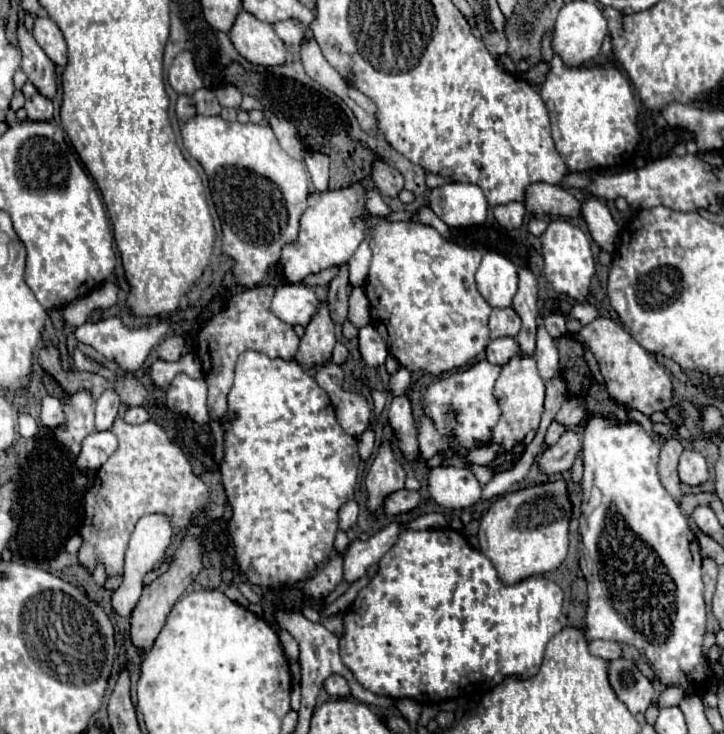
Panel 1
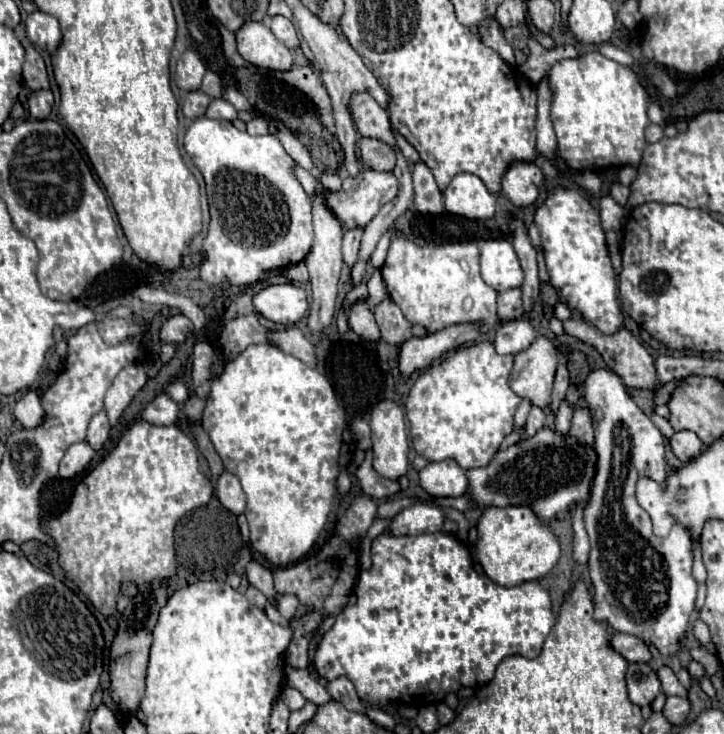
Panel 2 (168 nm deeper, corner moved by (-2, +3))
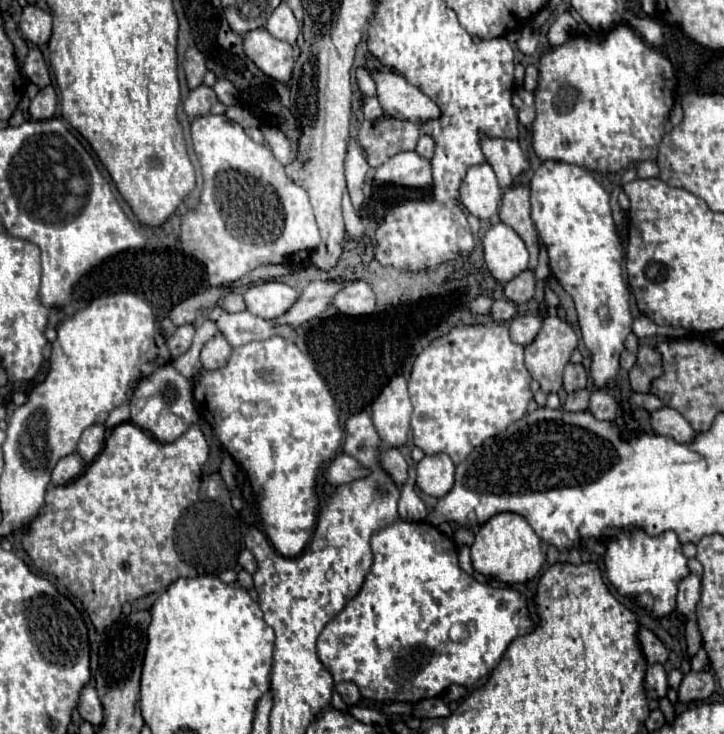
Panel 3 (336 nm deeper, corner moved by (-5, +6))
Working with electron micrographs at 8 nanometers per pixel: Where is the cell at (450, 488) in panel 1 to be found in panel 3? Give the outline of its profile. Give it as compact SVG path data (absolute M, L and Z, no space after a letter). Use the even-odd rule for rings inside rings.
M448 454L424 456L416 466L416 484L422 492L442 498L454 486L454 472L456 466L448 458Z

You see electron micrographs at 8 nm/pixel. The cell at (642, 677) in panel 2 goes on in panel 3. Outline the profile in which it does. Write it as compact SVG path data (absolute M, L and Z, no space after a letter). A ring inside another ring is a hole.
M650 664L644 676L644 690L650 700L658 700L668 692L668 678L662 664Z

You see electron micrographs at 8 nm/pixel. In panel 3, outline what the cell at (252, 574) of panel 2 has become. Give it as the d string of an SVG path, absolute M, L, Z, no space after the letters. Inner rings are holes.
M242 550L238 562L240 562L240 566L242 566L246 572L250 572L250 574L254 574L256 568L258 568L258 564L256 564L256 560L254 560L254 556L252 556L250 550Z

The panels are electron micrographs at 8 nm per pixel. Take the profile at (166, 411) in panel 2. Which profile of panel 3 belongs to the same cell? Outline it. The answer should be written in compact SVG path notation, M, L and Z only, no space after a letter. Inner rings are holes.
M172 364L158 368L156 372L140 380L140 386L132 396L132 402L130 402L132 422L152 432L160 442L176 440L196 420L196 414L194 414L196 408L194 408L194 398L190 388L192 388L190 382L184 376L180 376Z

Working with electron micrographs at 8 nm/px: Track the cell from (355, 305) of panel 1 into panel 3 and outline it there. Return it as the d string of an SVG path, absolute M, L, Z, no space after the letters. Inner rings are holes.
M422 134L420 140L418 140L418 146L416 146L416 152L418 152L418 156L430 160L430 158L432 158L432 152L434 152L434 142L432 142L432 138L426 136L426 134Z

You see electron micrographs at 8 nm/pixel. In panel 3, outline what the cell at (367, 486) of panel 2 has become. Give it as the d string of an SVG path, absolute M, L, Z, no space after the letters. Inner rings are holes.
M348 454L336 456L330 462L330 466L326 468L326 480L330 484L350 484L350 482L360 480L368 474L370 474L370 470L366 466L362 466L356 458L348 456Z

